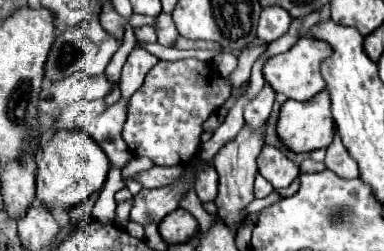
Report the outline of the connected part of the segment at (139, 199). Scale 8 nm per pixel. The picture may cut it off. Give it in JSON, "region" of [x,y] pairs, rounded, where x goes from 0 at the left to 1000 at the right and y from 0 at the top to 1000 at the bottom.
{"region":[[[484,665],[484,705],[448,745],[422,753],[370,753],[349,785],[349,825],[339,841],[339,880],[365,896],[411,896],[443,841],[464,833],[464,801],[484,745],[505,729],[505,665]]]}

